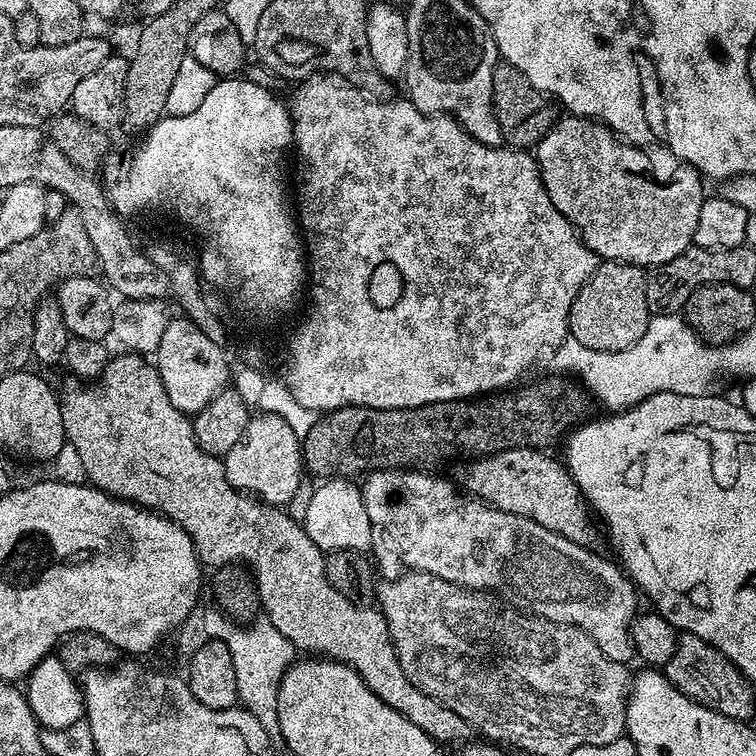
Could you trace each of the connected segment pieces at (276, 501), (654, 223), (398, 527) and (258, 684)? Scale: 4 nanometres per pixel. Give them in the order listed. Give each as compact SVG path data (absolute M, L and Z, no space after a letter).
M261 411L249 419L246 430L222 457L226 478L235 488L273 506L291 505L300 480L305 479L302 440L278 414Z
M564 114L552 125L552 129L536 143L534 155L536 164L540 168L540 177L546 186L546 194L550 194L550 202L554 202L554 206L558 206L561 214L577 228L580 239L597 258L601 261L617 260L623 264L636 264L639 268L651 270L658 264L670 262L670 258L678 258L678 254L682 254L688 248L693 247L694 230L698 230L698 210L702 210L702 202L706 199L706 191L704 192L705 181L702 179L699 170L691 168L686 163L676 166L680 168L673 170L672 180L666 181L665 184L660 180L655 180L652 177L652 164L648 161L647 154L642 149L635 148L636 146L635 143L625 142L611 128L607 128L606 125L595 120L586 120L582 116Z
M382 468L369 471L363 477L360 493L366 514L370 514L370 552L381 577L399 578L408 569L429 572L459 588L491 590L509 605L528 604L527 611L541 620L572 624L575 628L586 630L586 634L598 642L598 650L614 662L628 664L636 656L632 645L632 621L638 615L638 592L619 563L612 561L611 564L606 557L599 556L599 551L578 546L554 530L538 526L538 522L530 518L503 512L452 488L440 488L432 474L420 470Z
M212 606L202 616L202 628L207 639L223 642L234 659L235 677L238 679L239 703L254 713L272 744L281 745L277 716L277 692L286 670L295 661L296 649L289 640L271 625L253 625L253 630L236 630L237 625L220 609Z

